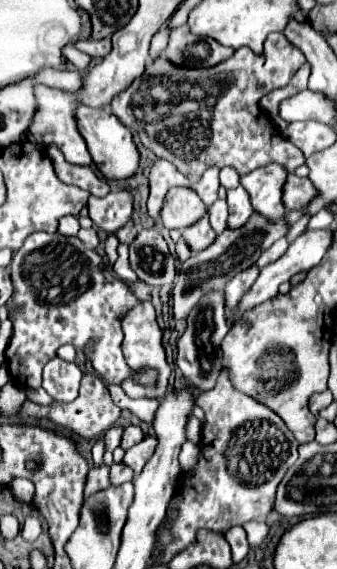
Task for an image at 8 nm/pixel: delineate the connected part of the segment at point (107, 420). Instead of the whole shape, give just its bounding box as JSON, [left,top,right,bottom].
[18,374,120,438]

